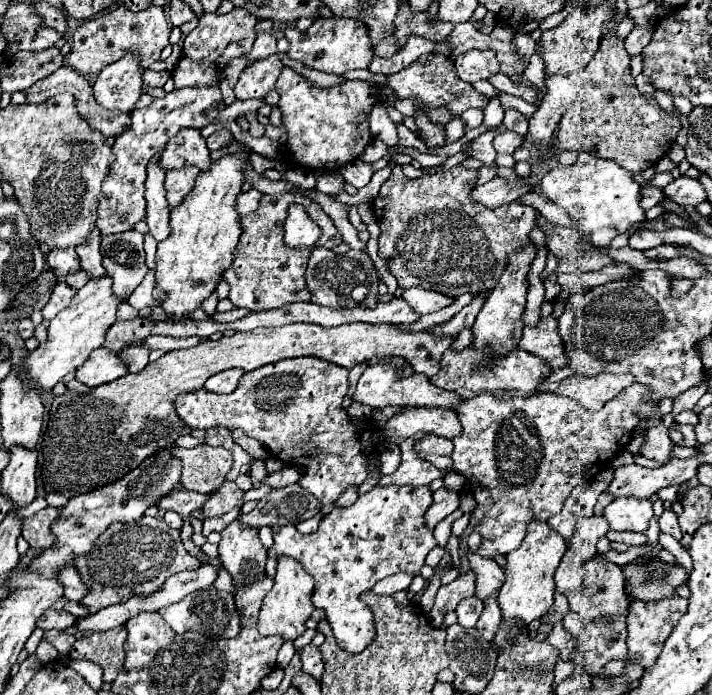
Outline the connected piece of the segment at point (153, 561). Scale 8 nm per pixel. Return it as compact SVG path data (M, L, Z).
M141 517L131 523L111 523L111 527L99 535L93 551L75 559L75 569L89 589L79 605L91 615L109 605L125 603L133 595L149 595L173 573L197 569L199 565L199 559L185 551L179 531L171 529L159 517Z

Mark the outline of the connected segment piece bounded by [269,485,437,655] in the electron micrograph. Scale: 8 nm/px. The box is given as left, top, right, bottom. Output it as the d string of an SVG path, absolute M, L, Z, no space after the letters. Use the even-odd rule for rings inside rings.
M375 485L369 493L359 495L351 507L335 507L311 535L301 535L295 525L273 527L275 545L269 549L269 557L289 555L303 563L315 580L313 607L325 609L335 641L343 651L361 653L375 639L371 609L359 603L359 595L399 571L419 575L427 553L437 547L433 529L423 523L431 495L429 487Z

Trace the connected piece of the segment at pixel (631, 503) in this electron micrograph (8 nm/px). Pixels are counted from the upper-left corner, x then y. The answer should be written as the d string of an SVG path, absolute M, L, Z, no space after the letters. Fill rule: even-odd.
M623 497L609 503L603 511L613 531L647 531L647 523L653 517L651 501Z

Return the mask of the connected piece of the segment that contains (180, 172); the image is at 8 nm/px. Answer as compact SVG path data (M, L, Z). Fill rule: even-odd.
M181 167L181 169L167 171L165 189L167 189L167 201L169 201L171 209L177 207L185 199L185 195L193 187L197 175L199 175L199 167Z

